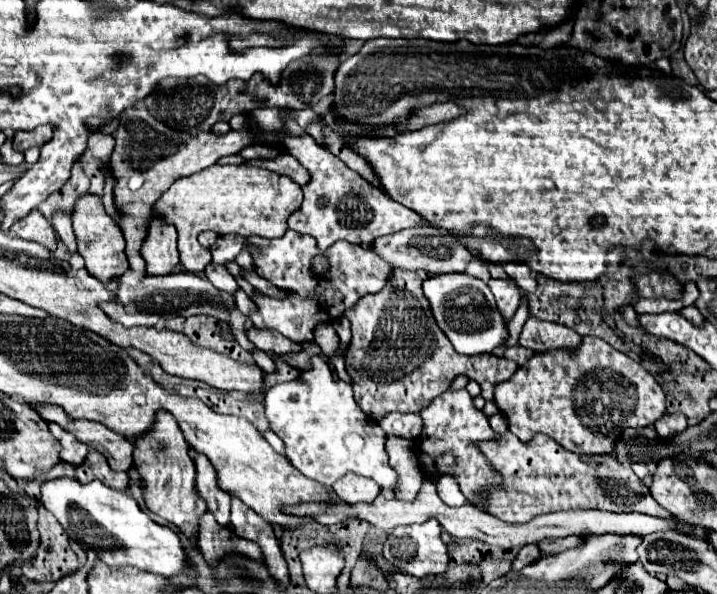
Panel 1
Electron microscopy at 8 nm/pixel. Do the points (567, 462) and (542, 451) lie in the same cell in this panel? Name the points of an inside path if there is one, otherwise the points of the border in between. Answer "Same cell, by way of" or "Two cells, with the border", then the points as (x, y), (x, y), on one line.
Same cell, by way of (554, 458)

